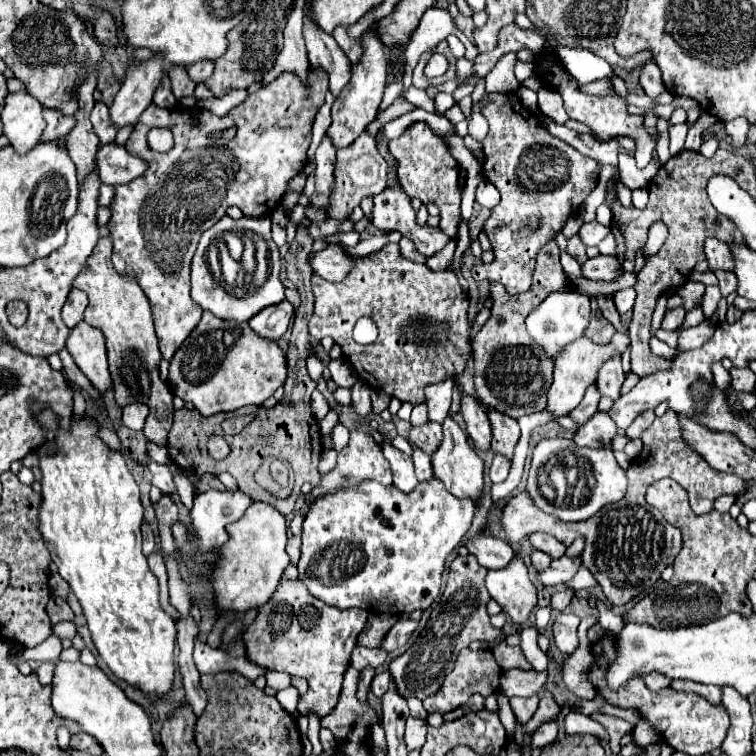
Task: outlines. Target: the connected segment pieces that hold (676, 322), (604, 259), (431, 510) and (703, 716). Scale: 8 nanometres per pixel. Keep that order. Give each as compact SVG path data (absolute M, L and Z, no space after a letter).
M685 307L669 309L669 311L665 313L665 317L663 317L663 325L661 325L661 329L665 329L665 331L673 331L673 329L677 329L677 327L683 323L685 313L687 313Z
M607 255L587 259L581 265L581 269L583 269L583 275L593 281L615 281L623 275L623 269L621 269L621 263L617 261L617 257L607 257Z
M431 479L431 481L421 481L411 493L401 493L395 485L381 485L377 481L361 481L359 485L353 487L339 487L323 497L319 497L311 509L305 515L303 521L303 533L301 533L301 569L299 569L299 577L305 581L305 585L309 587L309 593L313 593L317 599L329 603L331 607L339 607L339 609L351 609L351 607L359 607L359 609L373 609L373 607L385 607L387 611L393 613L411 613L415 609L427 609L439 595L441 591L441 583L443 583L443 571L445 571L445 559L449 557L449 553L461 543L461 539L465 537L465 533L471 527L471 519L473 519L473 501L471 499L457 499L453 497L445 485L439 479Z
M641 677L631 679L625 687L621 687L621 691L617 691L617 695L609 695L609 699L613 699L617 707L637 709L645 719L653 723L653 727L675 751L683 751L689 755L703 755L713 751L715 747L721 747L729 729L729 715L723 705L711 705L697 693L683 693L671 687L653 693L645 687Z

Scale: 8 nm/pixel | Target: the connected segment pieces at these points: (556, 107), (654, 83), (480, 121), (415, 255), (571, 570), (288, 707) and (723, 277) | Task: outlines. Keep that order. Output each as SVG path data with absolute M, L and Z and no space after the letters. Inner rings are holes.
M549 87L539 89L539 109L555 123L565 123L569 119L569 115L563 111L561 95L557 91L551 91Z
M653 61L645 63L645 67L641 69L641 87L645 89L645 95L651 97L651 99L657 99L665 91L661 71Z
M475 111L475 113L471 115L471 119L469 119L468 134L473 139L477 139L477 141L483 141L488 133L488 130L489 127L488 123L485 123L485 117L483 117L479 111Z
M403 237L403 239L399 241L399 245L401 245L401 253L403 253L405 257L409 257L409 259L415 261L415 263L425 263L427 257L421 255L421 253L413 247L413 241L411 241L411 239L405 239L405 237Z
M563 555L561 559L553 559L545 571L537 571L537 579L545 587L559 585L559 583L569 581L575 575L575 571L579 569L579 565L581 565L581 557L571 559L571 557Z
M293 686L280 690L276 694L276 698L283 707L283 709L295 719L299 716L299 713L297 712L299 697L299 692Z
M715 271L717 279L719 279L719 287L721 287L721 295L729 297L731 293L737 291L737 277L733 273L725 273L725 271Z

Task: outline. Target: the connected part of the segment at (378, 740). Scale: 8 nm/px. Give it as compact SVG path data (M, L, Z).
M379 723L374 724L370 728L370 740L374 747L376 748L385 748L386 746L386 739L385 739L385 732Z

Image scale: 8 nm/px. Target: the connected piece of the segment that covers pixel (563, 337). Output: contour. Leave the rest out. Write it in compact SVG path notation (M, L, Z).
M569 291L569 293L549 295L549 299L545 299L541 303L541 307L537 307L537 311L533 311L525 323L527 323L529 335L541 347L545 347L545 351L549 351L549 355L555 357L557 351L561 351L561 347L565 347L565 343L571 343L571 339L577 339L587 331L589 315L591 315L591 299L577 291Z

